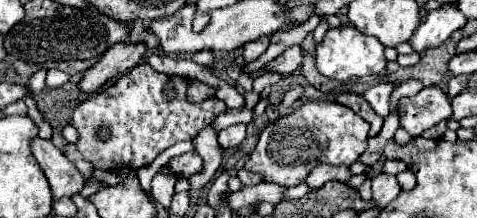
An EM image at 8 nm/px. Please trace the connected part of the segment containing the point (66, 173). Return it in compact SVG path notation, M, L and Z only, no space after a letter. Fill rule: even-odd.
M35 137L31 141L31 153L37 159L37 163L41 165L43 173L51 185L53 199L59 199L63 195L71 197L83 189L83 185L85 185L83 175L55 145L51 145L51 141Z

